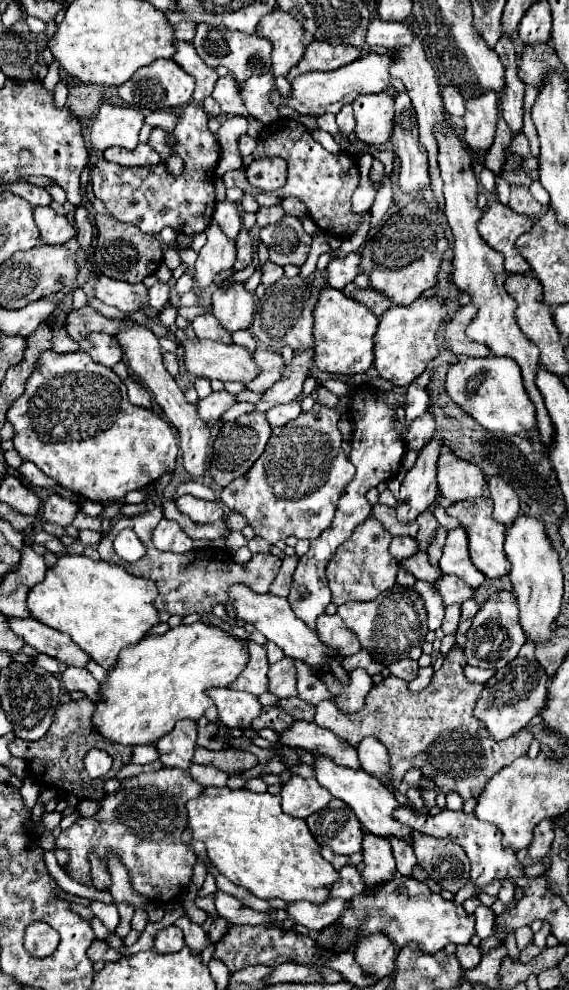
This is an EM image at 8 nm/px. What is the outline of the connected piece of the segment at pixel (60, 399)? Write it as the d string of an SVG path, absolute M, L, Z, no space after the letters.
M43 351L41 357L39 357L39 365L37 369L33 371L31 379L27 381L27 387L25 387L25 393L11 405L11 409L7 411L7 421L13 423L15 427L15 449L17 453L25 459L25 461L33 461L47 477L55 479L57 483L61 483L63 487L71 489L73 493L79 493L91 501L97 501L97 503L105 503L105 501L115 501L115 499L123 499L129 491L135 491L135 489L143 489L151 483L155 483L163 473L171 473L175 469L175 457L177 457L177 437L175 433L171 431L171 427L159 417L155 415L151 409L143 409L143 407L137 407L133 405L129 399L127 399L127 389L125 389L125 383L113 373L113 369L105 367L105 365L99 365L95 363L87 353L65 353L65 355L59 355L59 353L53 353L53 351Z

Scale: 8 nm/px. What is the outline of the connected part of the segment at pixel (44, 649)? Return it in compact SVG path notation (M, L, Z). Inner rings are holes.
M27 617L27 619L9 619L11 629L27 641L27 645L35 647L39 653L55 657L65 665L85 667L91 659L85 651L73 645L73 639L61 631L55 631L41 621Z

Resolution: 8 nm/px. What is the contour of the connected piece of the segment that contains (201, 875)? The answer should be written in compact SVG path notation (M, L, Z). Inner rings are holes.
M197 859L193 867L192 881L196 885L198 891L203 886L207 874L207 868L204 863L200 859Z

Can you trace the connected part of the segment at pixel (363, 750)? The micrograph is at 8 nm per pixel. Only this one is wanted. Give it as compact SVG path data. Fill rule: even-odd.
M365 737L359 747L359 763L361 769L367 771L371 777L377 777L385 787L391 789L389 783L389 753L383 743L379 743L375 737Z

